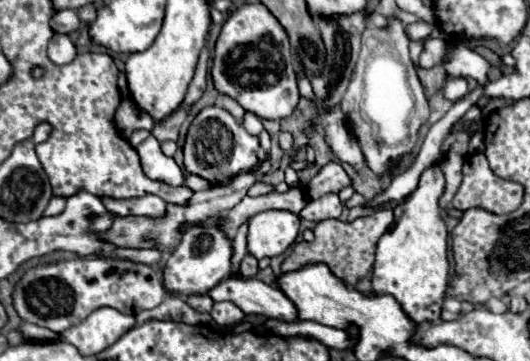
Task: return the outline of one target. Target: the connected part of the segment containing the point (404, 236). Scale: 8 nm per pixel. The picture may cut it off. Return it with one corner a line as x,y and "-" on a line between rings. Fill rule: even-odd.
437,165
427,167
421,173
417,189
393,207
395,219
393,219
391,227
385,231
385,235
379,239
379,245
377,245
377,257
375,257
375,267
373,267
373,293
391,293
401,303
403,311
417,325
423,321
439,319
443,295
449,285
449,281
447,281
447,275
449,275
447,225
445,225
445,219
441,217
441,205
439,205
443,191
445,191
445,175
441,173
441,169

